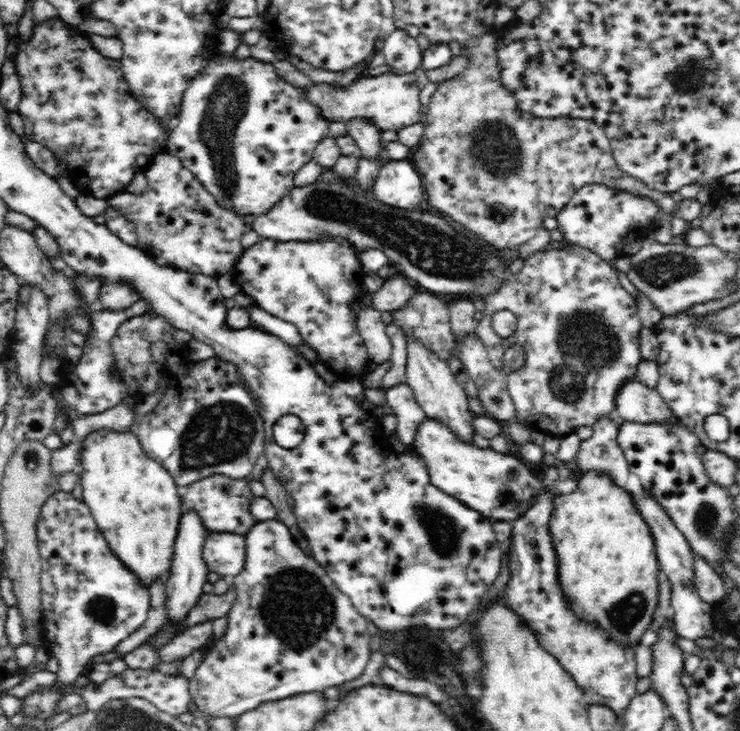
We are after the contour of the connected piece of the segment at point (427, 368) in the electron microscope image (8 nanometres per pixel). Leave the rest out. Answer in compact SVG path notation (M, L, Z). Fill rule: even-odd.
M405 333L407 337L408 361L406 364L406 384L412 388L416 402L426 413L426 417L434 419L446 425L454 431L464 442L472 442L475 428L473 425L473 413L469 410L467 394L459 385L451 368L436 357L435 352L424 347L418 338Z

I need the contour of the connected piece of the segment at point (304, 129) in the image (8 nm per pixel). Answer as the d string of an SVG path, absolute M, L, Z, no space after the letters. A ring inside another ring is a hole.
M218 52L216 56L206 63L202 70L199 70L199 73L191 80L189 87L184 91L180 112L178 112L174 127L168 133L167 153L182 161L184 167L188 168L189 172L192 172L193 176L216 199L216 204L224 207L224 209L232 210L237 216L254 214L257 217L268 212L294 186L297 172L304 164L308 164L310 160L313 160L313 153L318 142L322 138L328 138L329 135L328 121L322 116L319 108L310 104L310 101L303 95L300 88L284 81L284 78L276 73L271 63L267 63L265 60L257 60L251 56L246 60L240 61L233 59L231 54Z

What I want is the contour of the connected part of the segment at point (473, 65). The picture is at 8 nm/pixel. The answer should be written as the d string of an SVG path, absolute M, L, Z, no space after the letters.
M494 29L467 40L462 46L462 53L469 60L467 67L458 77L438 84L426 106L423 141L412 149L410 157L416 170L420 171L428 202L436 212L442 212L441 216L451 218L485 244L506 251L532 240L538 229L544 226L544 218L556 218L574 192L588 183L603 183L616 190L634 191L644 198L651 198L659 203L664 217L678 210L679 203L670 194L652 190L642 179L619 170L610 139L594 122L584 122L582 118L540 118L520 113L516 97L500 81L502 67L498 64L496 45Z

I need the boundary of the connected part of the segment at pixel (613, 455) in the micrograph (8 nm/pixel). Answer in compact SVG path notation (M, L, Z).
M601 417L601 420L594 424L594 434L587 440L580 443L578 454L575 456L576 469L584 474L584 470L606 471L607 474L614 478L616 486L625 487L630 476L628 469L628 461L624 456L624 451L620 448L620 443L617 441L619 434L618 420L613 420L611 417Z

